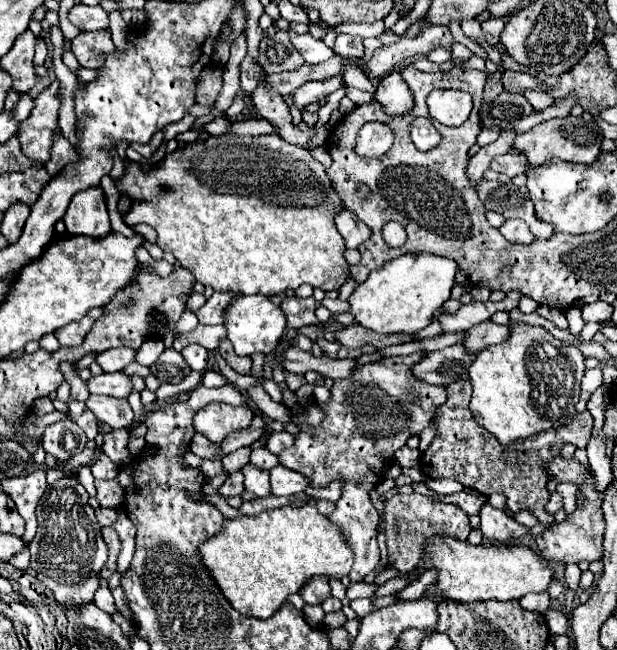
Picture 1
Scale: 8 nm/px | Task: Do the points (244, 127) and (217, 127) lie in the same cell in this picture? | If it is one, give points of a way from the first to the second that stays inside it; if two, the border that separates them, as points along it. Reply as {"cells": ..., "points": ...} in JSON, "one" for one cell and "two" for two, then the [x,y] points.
{"cells":"two","points":[[225,133],[236,122]]}

